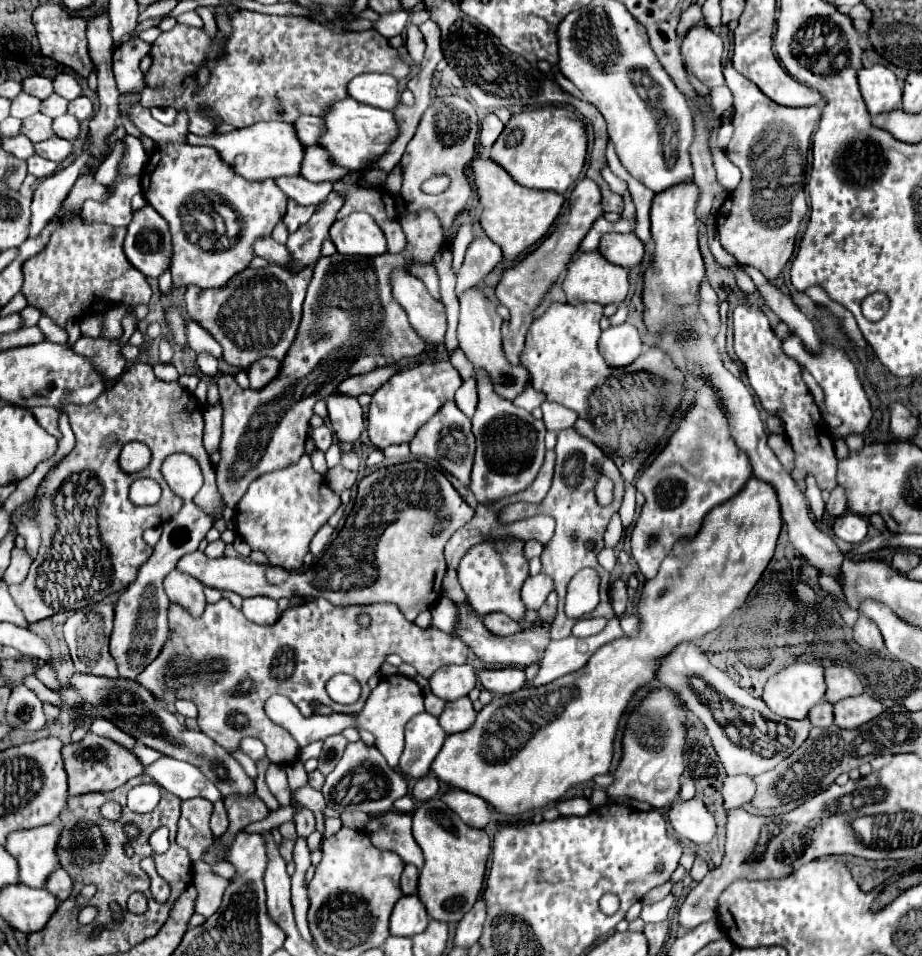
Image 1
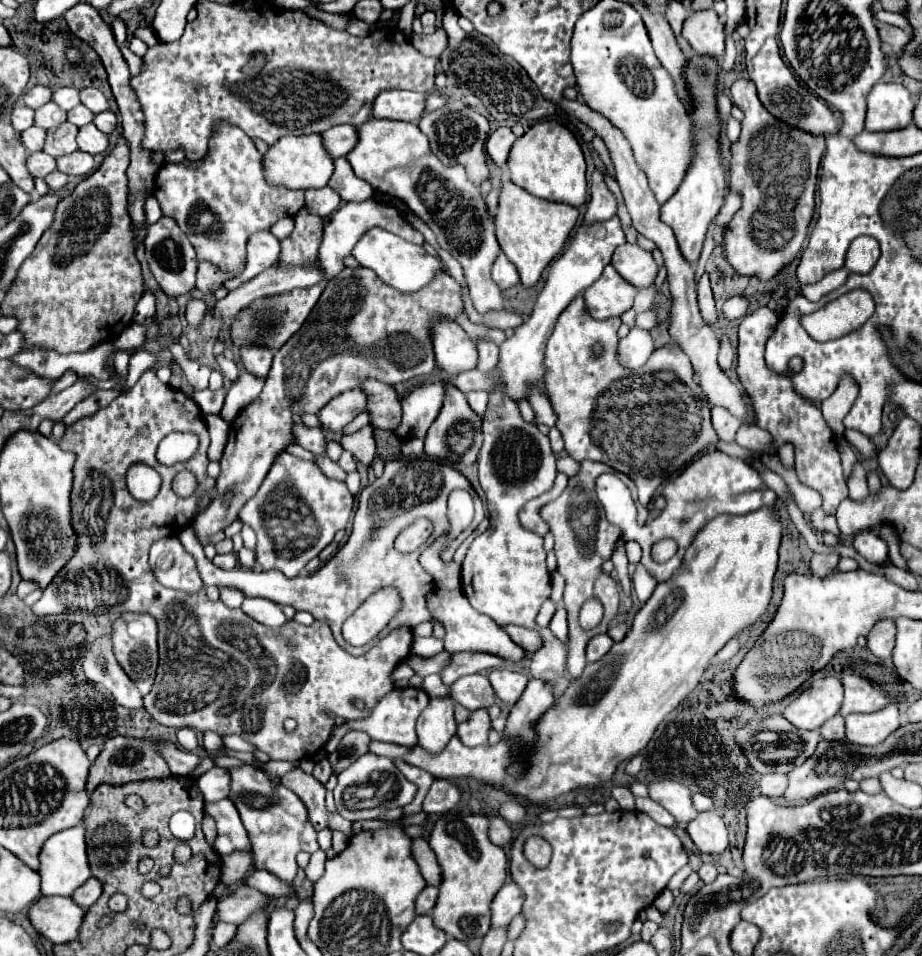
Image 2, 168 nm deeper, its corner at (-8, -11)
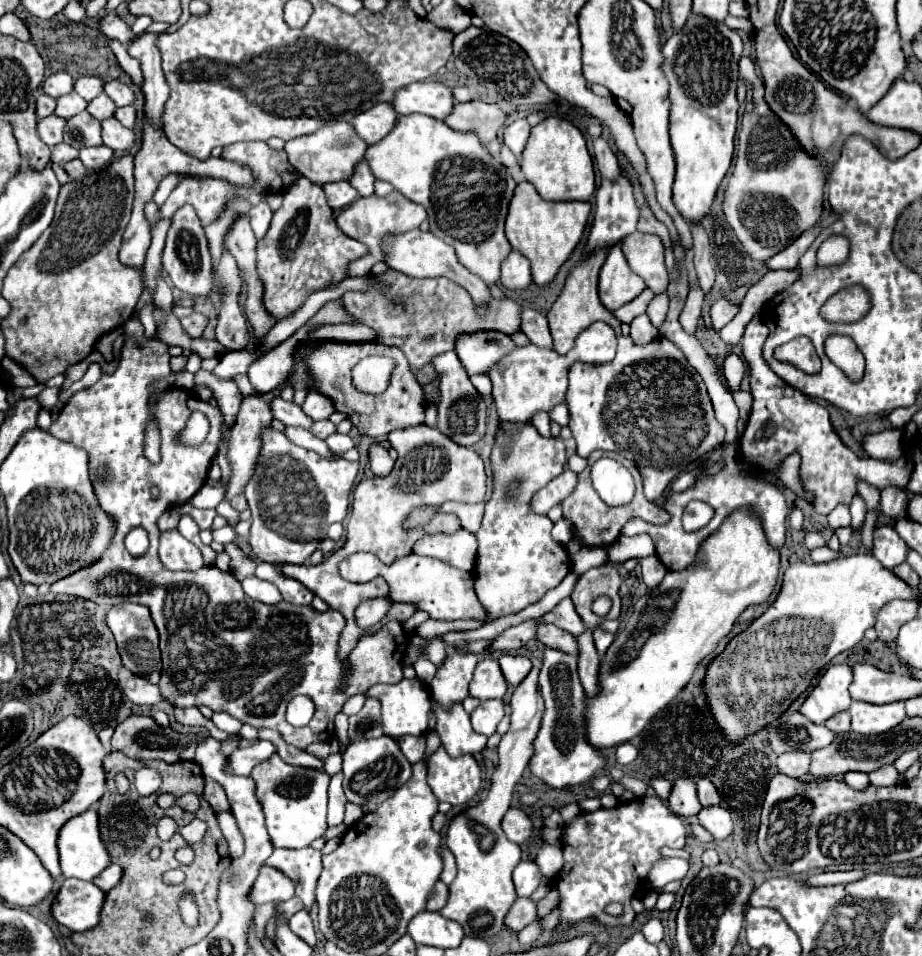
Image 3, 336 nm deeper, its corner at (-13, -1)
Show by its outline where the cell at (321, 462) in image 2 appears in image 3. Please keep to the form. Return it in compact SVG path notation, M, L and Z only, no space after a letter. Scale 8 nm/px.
M286 426L286 428L284 428L284 434L288 436L290 442L294 442L294 444L298 444L298 446L302 446L302 448L314 450L314 452L318 452L320 456L332 460L326 442L320 440L320 438L316 438L316 436L312 436L310 430L304 430L304 428L288 428L288 426Z

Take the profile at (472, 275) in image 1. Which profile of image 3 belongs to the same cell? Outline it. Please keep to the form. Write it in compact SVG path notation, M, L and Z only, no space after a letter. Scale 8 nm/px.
M510 252L510 256L502 262L502 286L508 290L524 290L532 284L530 276L530 260L520 252Z

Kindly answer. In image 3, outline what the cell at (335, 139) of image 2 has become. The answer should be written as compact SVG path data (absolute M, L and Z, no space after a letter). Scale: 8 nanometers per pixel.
M384 102L384 104L372 106L366 112L360 112L352 124L358 136L366 144L376 144L396 126L396 120L398 120L398 112L392 112L390 102Z

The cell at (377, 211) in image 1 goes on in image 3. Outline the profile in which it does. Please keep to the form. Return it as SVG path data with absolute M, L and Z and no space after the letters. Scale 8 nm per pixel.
M390 192L388 196L380 198L380 196L368 196L368 198L358 198L356 202L352 202L348 208L344 208L338 218L336 224L338 228L350 236L356 238L360 242L364 242L368 246L368 256L364 256L362 260L352 262L352 266L348 268L350 276L366 276L370 274L370 268L378 262L378 240L382 240L386 234L400 234L400 232L408 232L420 226L420 222L426 220L426 210L424 206L408 200L406 196L402 196L400 192Z

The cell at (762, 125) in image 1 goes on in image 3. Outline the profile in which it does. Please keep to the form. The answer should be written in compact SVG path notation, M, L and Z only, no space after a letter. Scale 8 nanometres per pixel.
M740 58L740 76L752 82L754 110L746 112L740 122L738 156L730 182L724 192L724 216L744 250L758 262L766 262L802 232L818 224L822 216L822 196L826 186L826 164L806 154L790 130L774 116L764 100L764 84L758 80L754 60Z

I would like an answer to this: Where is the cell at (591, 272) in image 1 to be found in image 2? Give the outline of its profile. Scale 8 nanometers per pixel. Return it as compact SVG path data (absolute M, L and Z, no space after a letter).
M607 266L601 274L601 278L591 284L585 292L585 306L587 312L597 318L611 318L611 316L621 316L633 306L633 298L637 294L637 288L629 282L625 282L613 266Z

